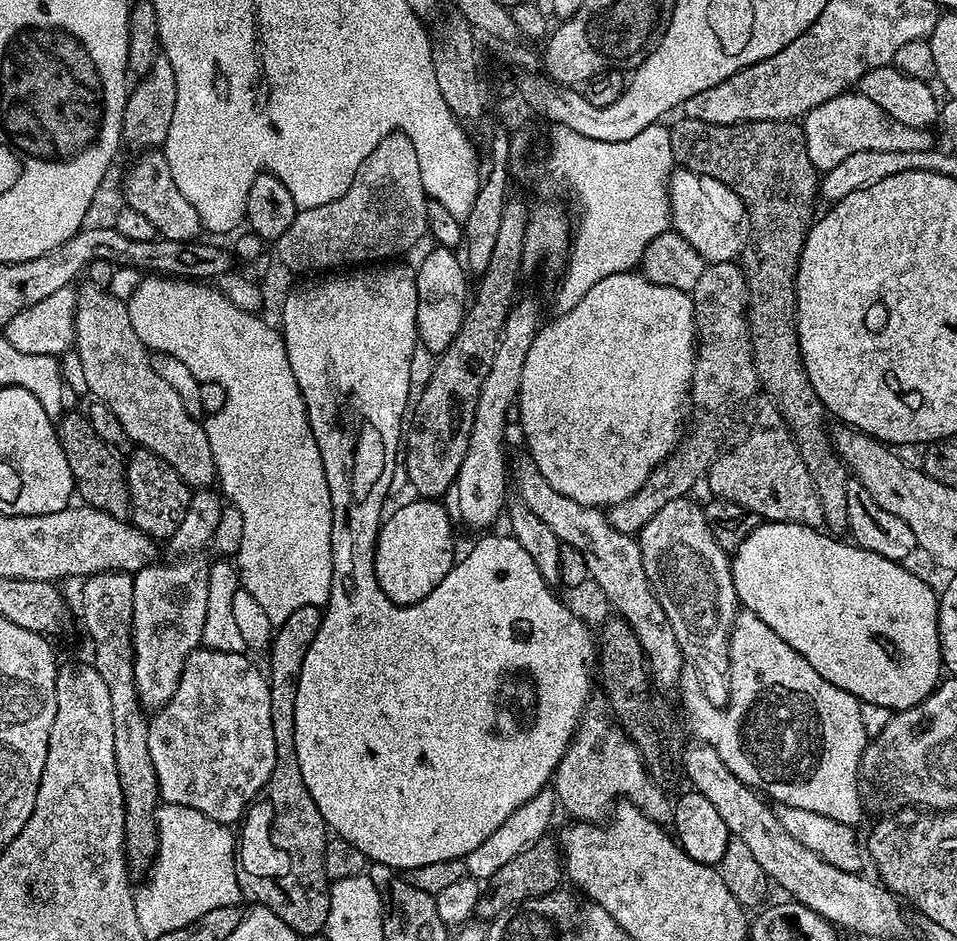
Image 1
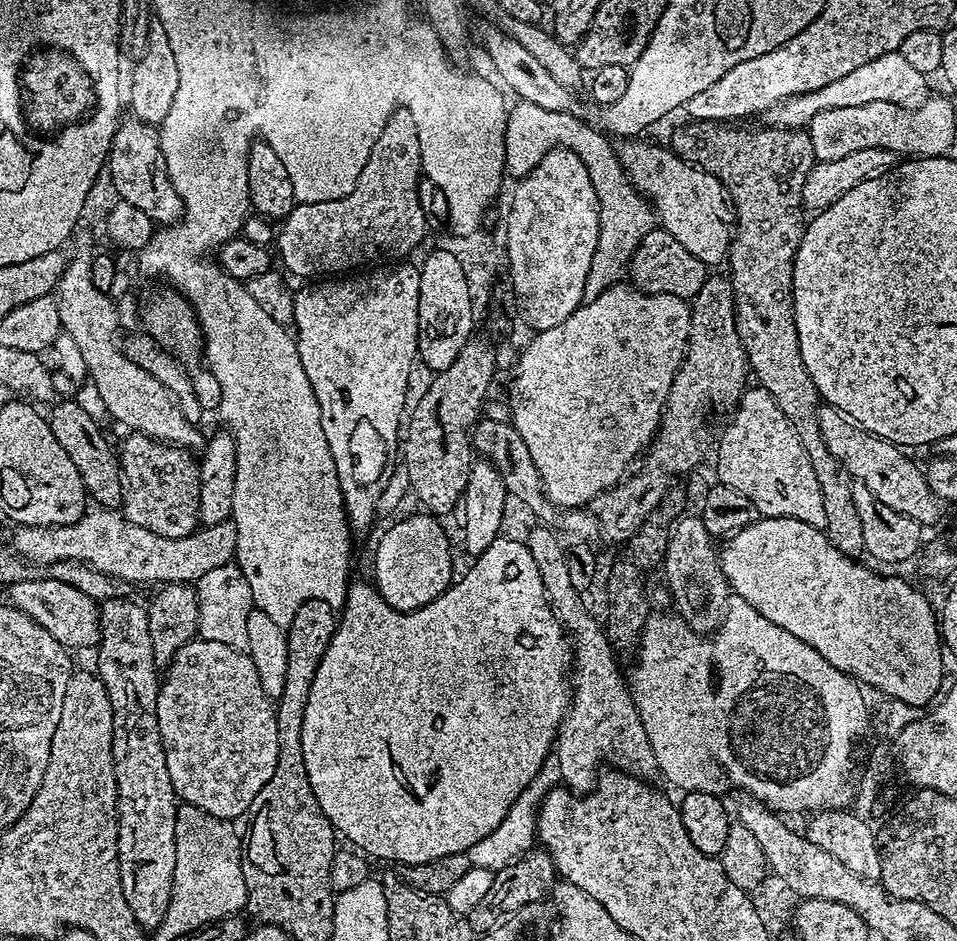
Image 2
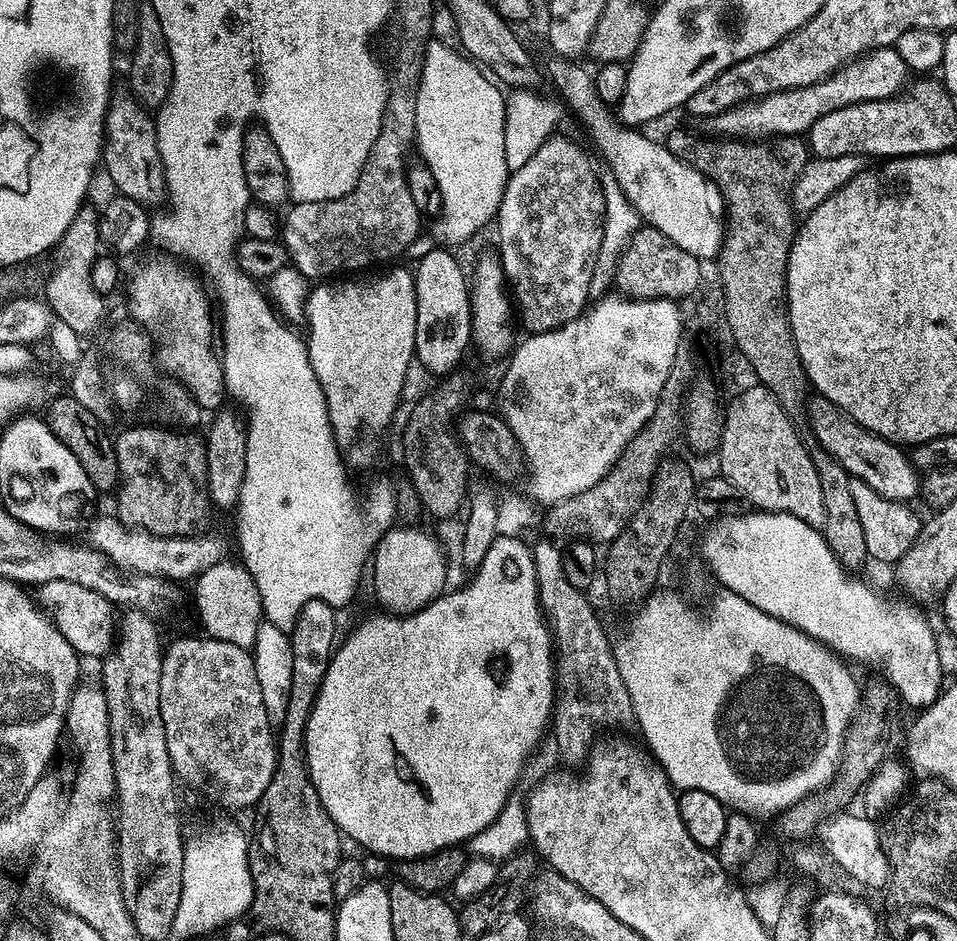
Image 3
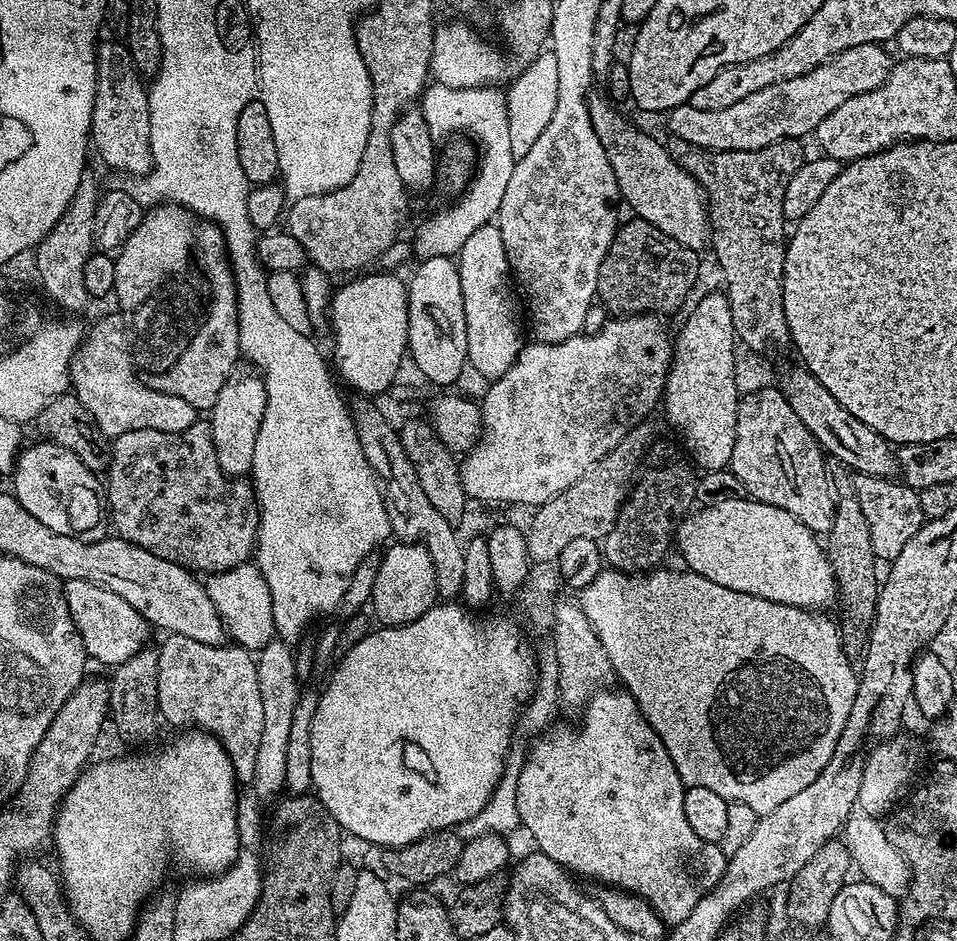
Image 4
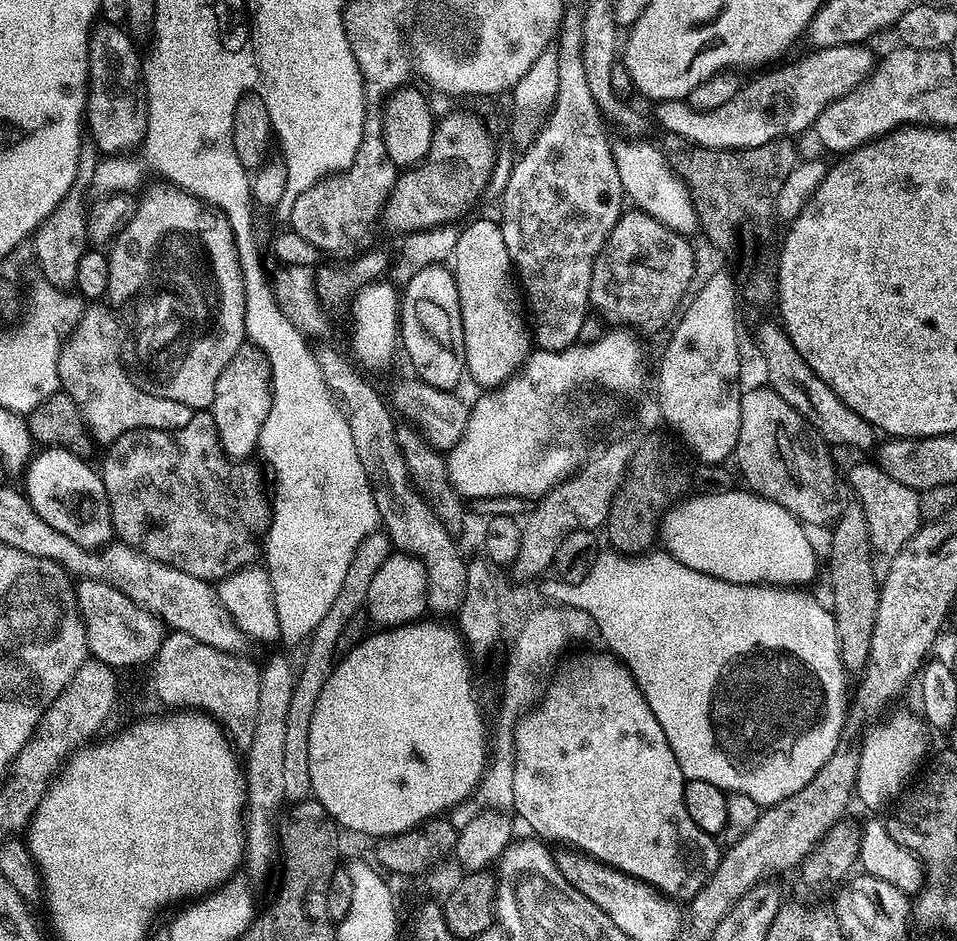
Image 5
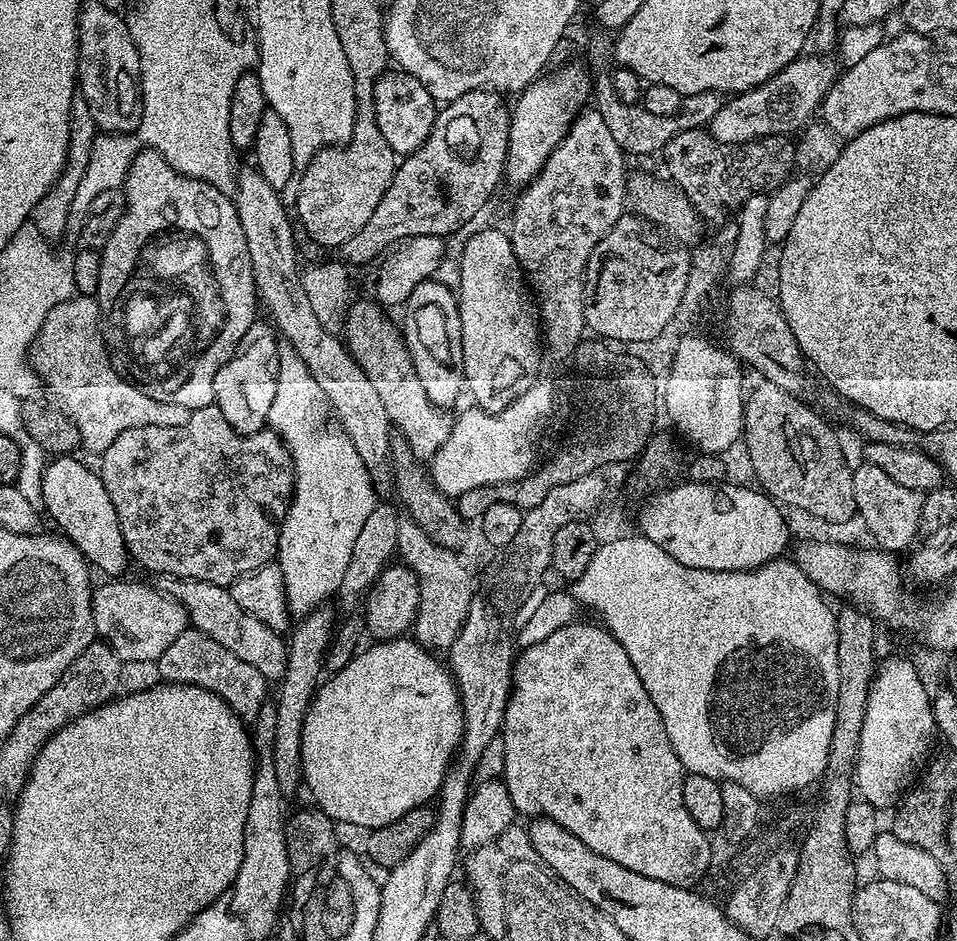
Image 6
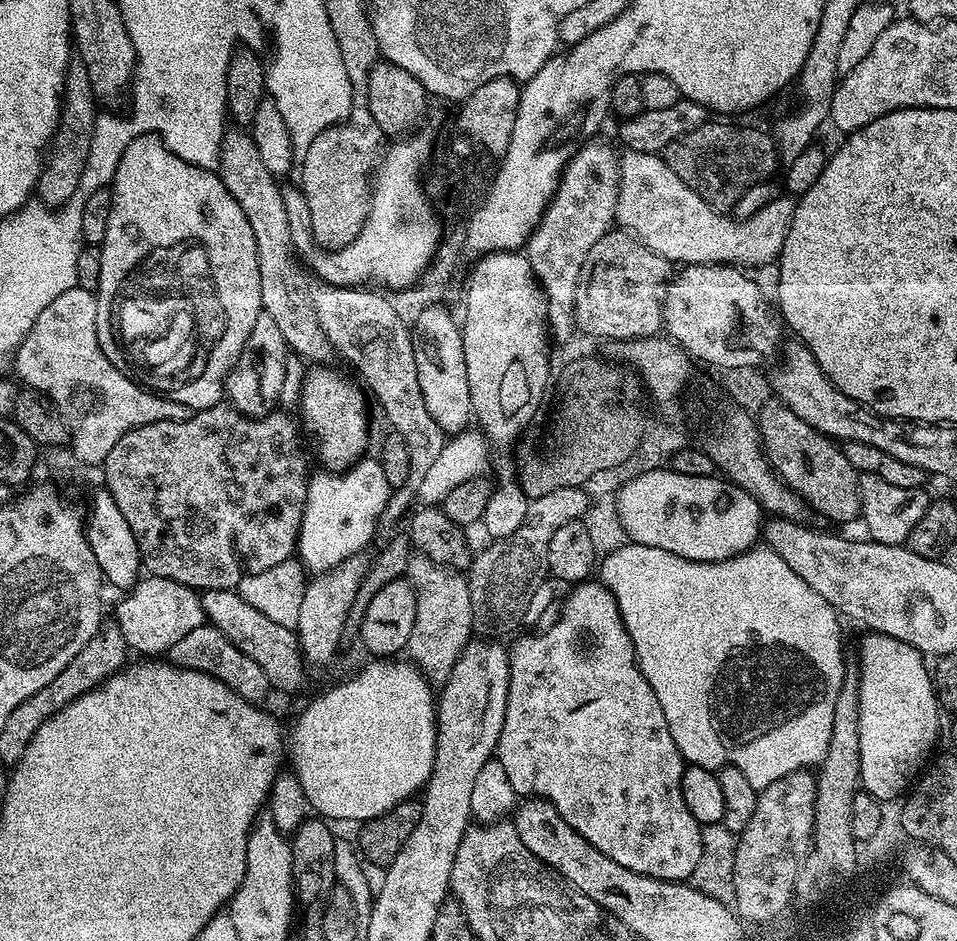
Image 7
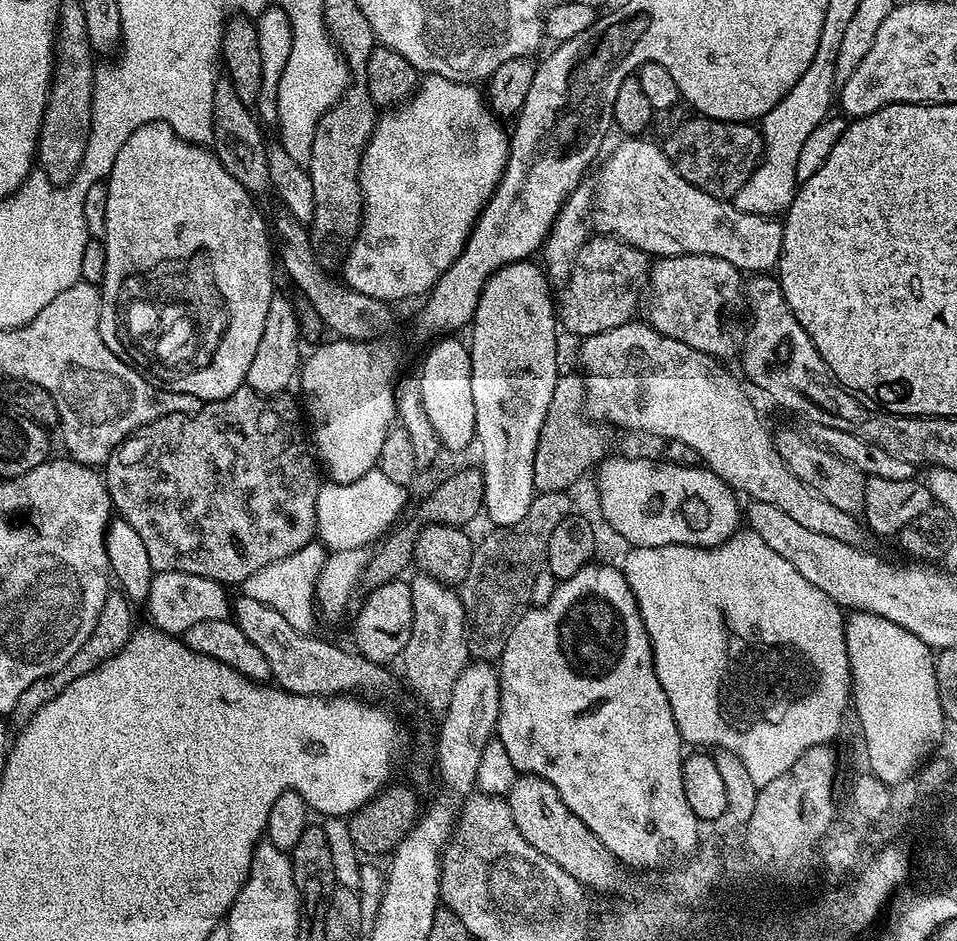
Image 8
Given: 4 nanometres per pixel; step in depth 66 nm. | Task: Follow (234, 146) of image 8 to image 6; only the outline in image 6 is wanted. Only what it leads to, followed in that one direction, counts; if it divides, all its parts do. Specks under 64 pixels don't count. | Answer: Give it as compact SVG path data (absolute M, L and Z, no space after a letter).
M249 166L237 171L232 197L250 253L257 297L261 305L266 306L275 331L282 337L283 343L293 348L302 362L306 362L306 370L310 370L314 382L318 382L318 386L324 391L325 401L330 405L334 416L336 411L336 416L340 419L339 427L348 440L354 442L354 450L358 450L370 474L372 487L380 494L393 491L392 463L388 457L393 426L388 421L386 410L382 407L370 378L366 378L358 362L348 353L341 337L337 333L335 336L332 333L335 331L323 324L312 308L301 283L296 230L289 209L287 212L280 198L281 193L266 182L256 167Z

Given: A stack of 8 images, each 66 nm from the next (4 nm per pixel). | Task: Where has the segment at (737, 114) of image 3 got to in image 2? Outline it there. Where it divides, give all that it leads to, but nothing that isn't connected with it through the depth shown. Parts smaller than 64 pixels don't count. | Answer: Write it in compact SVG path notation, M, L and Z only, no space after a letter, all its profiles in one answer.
M900 52L882 54L874 58L874 62L866 62L850 74L830 82L830 86L822 86L822 90L810 90L810 94L798 94L778 102L773 108L763 113L762 120L770 128L802 128L807 129L818 114L826 110L842 110L842 106L866 106L866 102L890 102L903 108L917 108L928 98L929 77L925 73L914 70Z

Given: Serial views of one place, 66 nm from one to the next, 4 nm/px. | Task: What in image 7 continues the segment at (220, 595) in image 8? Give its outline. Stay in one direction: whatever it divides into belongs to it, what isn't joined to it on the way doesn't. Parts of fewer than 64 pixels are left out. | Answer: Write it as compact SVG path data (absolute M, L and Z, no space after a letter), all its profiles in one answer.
M151 574L136 581L133 588L123 593L116 608L114 623L122 630L122 638L133 653L144 652L145 657L156 658L168 653L190 630L198 630L206 622L204 602L195 588L187 588L182 582Z

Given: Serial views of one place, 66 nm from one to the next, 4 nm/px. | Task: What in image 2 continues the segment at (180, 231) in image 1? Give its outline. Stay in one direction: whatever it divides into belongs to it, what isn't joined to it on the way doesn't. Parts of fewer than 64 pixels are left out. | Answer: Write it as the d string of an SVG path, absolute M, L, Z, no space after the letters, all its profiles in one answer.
M131 114L125 115L116 127L114 142L108 151L106 172L112 175L112 184L117 192L115 195L130 202L130 206L138 206L138 210L144 211L153 225L174 224L183 217L184 203L170 182L157 125L142 122Z

